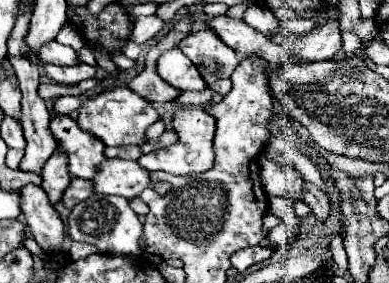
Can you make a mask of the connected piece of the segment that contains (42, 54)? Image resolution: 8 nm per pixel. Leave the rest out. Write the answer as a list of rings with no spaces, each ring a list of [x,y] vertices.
[[[49,41],[47,45],[41,45],[35,51],[35,59],[43,63],[53,63],[53,65],[77,65],[79,63],[77,53],[71,47],[61,45],[57,41]]]

